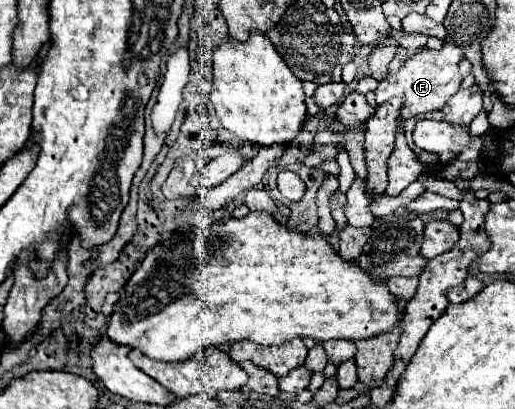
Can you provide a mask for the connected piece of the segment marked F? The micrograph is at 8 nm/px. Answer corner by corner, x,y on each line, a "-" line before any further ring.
443,43
443,47
439,51
421,49
421,51
413,53
411,57
407,57
403,61
403,65
397,73
389,75
387,79
383,79
379,83
379,87
375,89
377,101
381,103
383,97
401,97
403,99
401,119
403,121
407,121
419,113
425,113
425,111
443,109
443,105
447,105
447,101
460,89
461,73
457,67
459,59
463,59
463,51
453,43

